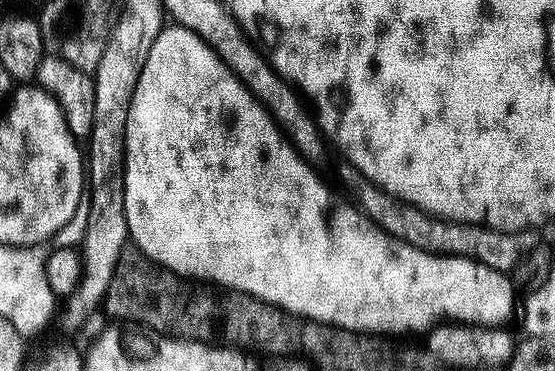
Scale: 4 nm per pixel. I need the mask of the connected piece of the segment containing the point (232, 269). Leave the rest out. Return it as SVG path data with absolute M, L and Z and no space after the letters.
M173 23L161 30L155 47L143 63L133 97L129 100L129 114L125 123L125 147L123 150L123 190L125 196L125 219L129 228L132 244L148 255L152 261L178 273L186 279L196 279L201 283L212 283L222 289L237 289L252 297L258 297L278 309L286 309L299 317L309 317L320 321L322 325L335 325L339 329L352 329L358 335L393 335L389 333L413 333L438 324L439 319L448 319L453 323L471 325L506 324L505 320L513 311L513 292L515 286L508 276L486 265L480 265L466 257L451 257L440 253L425 253L411 247L405 241L394 241L378 225L374 225L360 209L352 204L337 205L329 217L329 189L321 182L314 166L293 148L292 141L285 136L280 125L273 119L272 113L258 101L231 70L215 55L213 48L190 29L183 29Z

